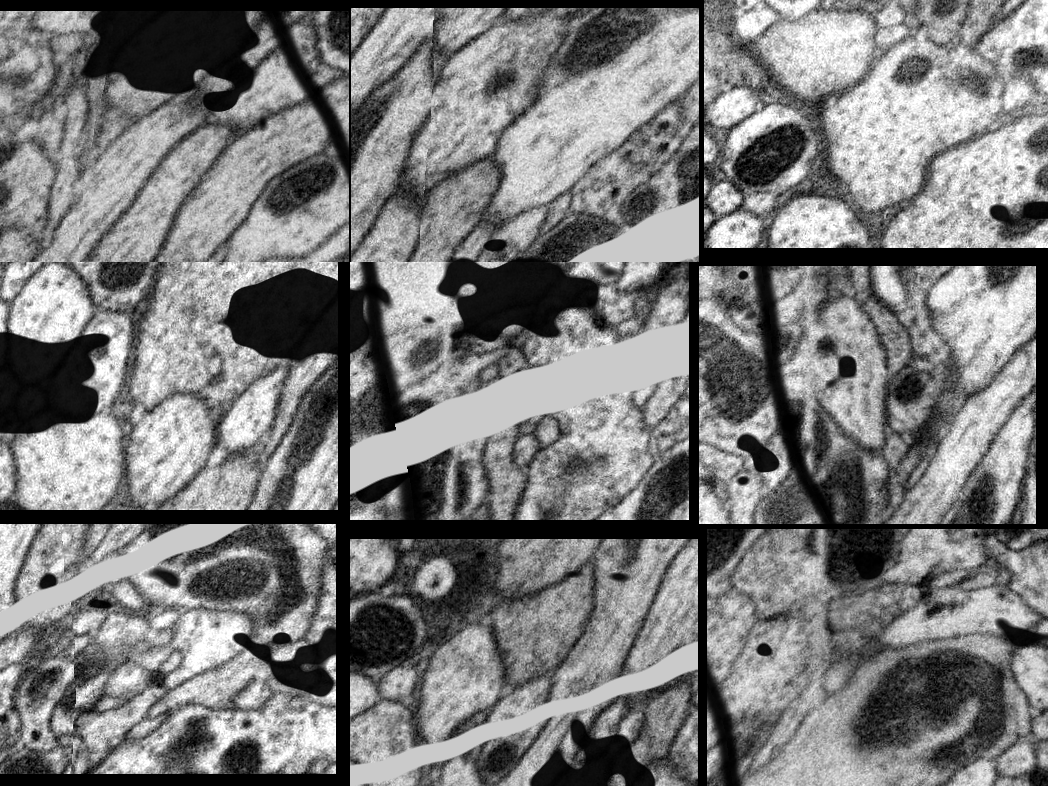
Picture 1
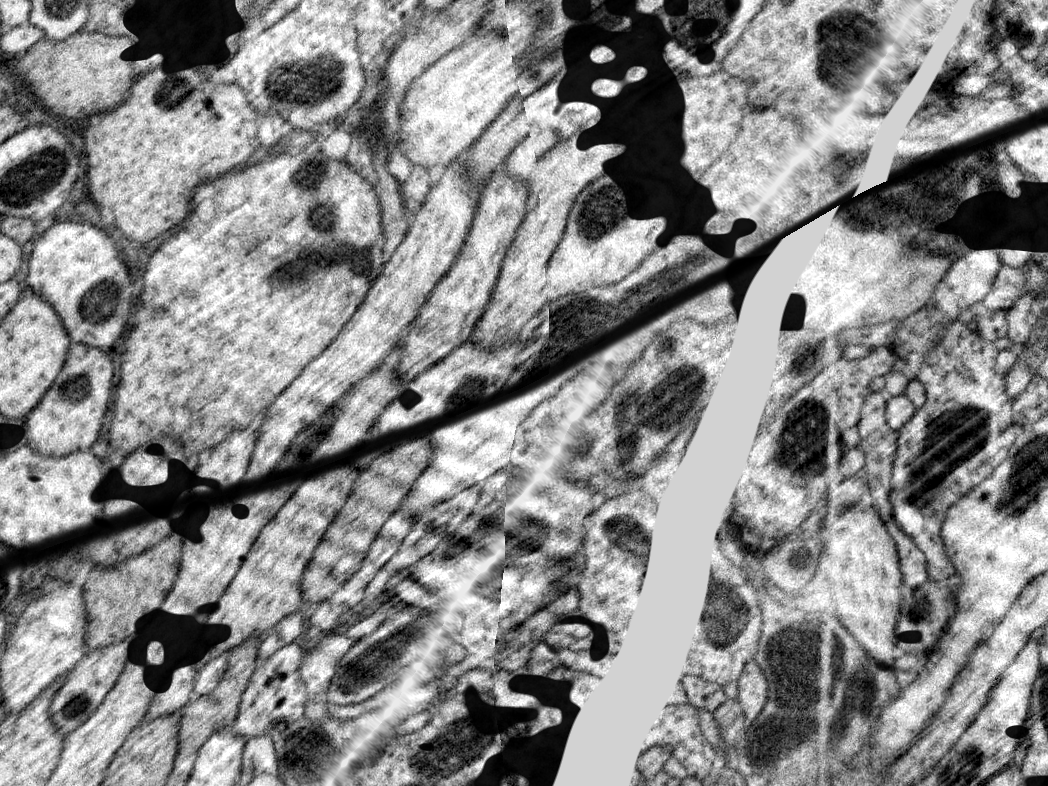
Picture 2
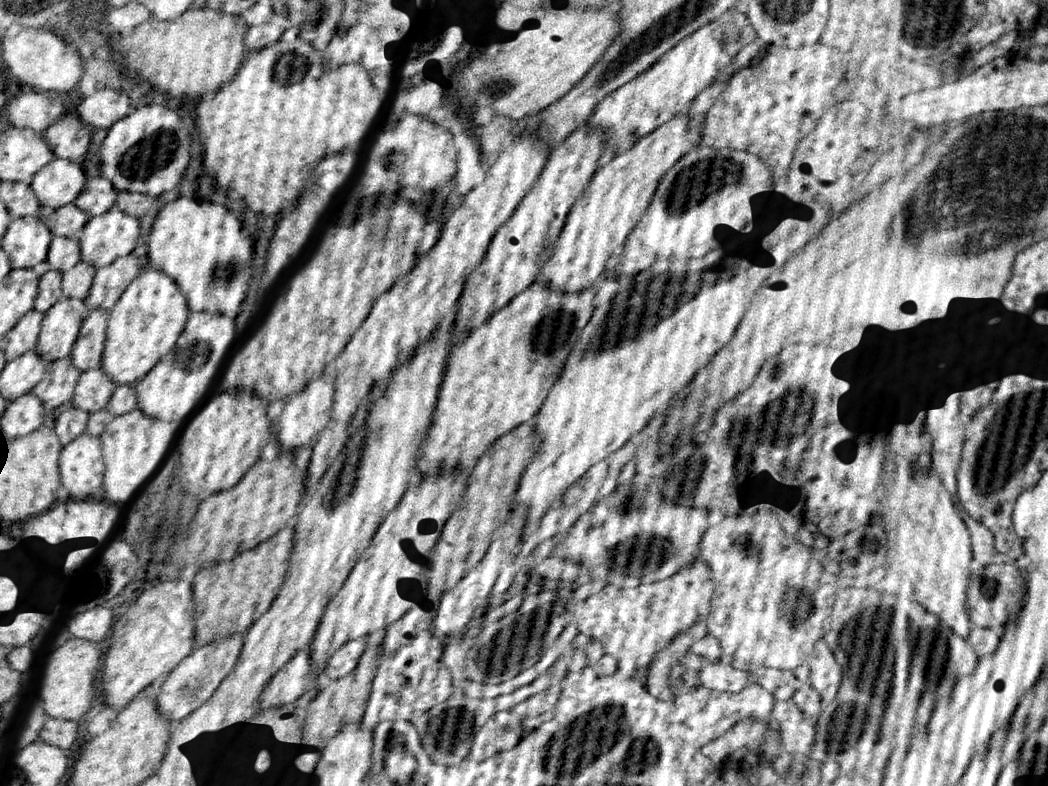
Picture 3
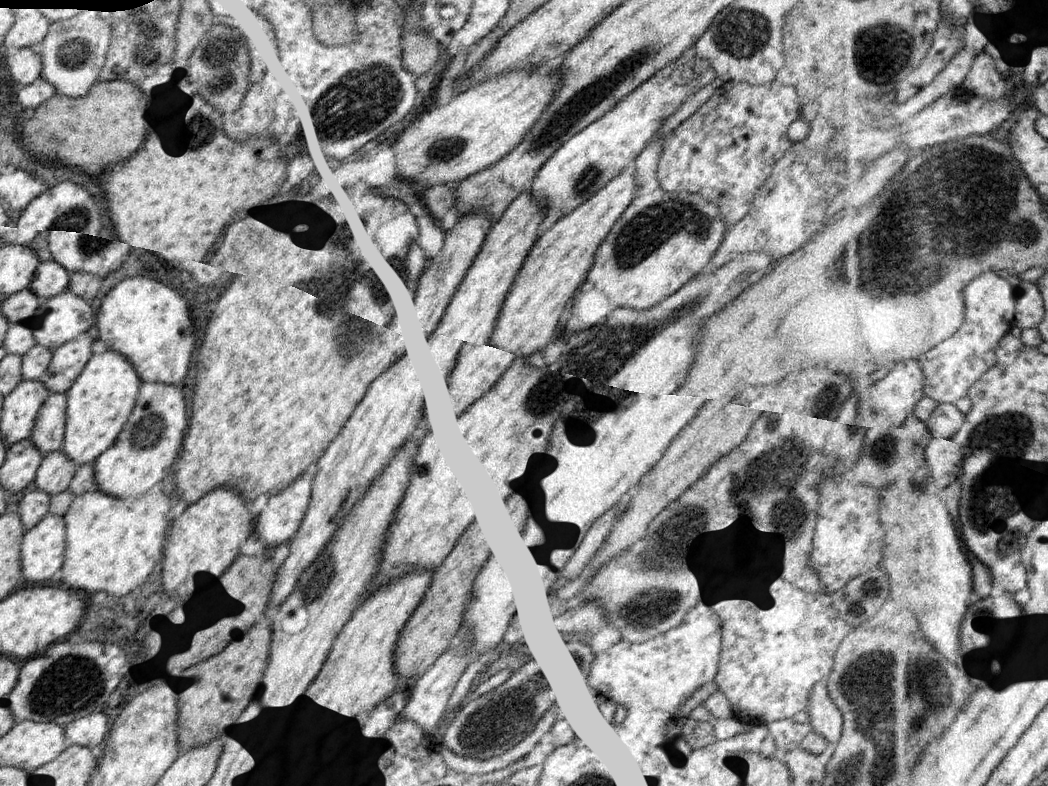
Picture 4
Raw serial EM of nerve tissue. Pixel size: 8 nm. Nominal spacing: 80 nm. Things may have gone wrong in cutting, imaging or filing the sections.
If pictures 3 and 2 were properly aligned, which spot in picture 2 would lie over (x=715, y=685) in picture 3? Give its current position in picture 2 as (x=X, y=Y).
(x=585, y=669)

